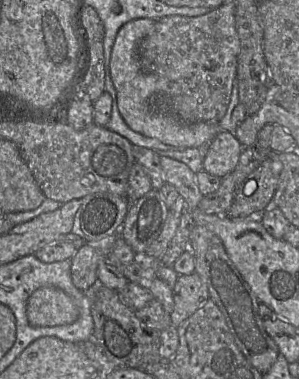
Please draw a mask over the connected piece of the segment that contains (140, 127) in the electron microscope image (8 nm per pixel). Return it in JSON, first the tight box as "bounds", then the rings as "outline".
{"bounds":[110,18,221,148],"outline":[[[140,18],[125,23],[118,31],[113,44],[110,71],[116,93],[118,110],[125,123],[133,131],[174,147],[199,148],[207,146],[221,130],[219,124],[212,122],[186,123],[176,115],[149,106],[155,92],[163,93],[169,81],[159,75],[145,72],[138,59],[138,46],[143,38],[153,32],[155,20]]]}

